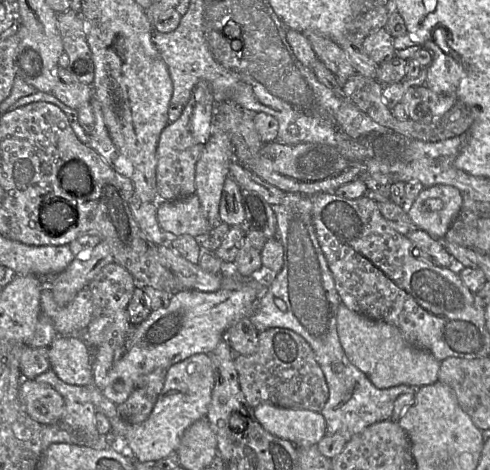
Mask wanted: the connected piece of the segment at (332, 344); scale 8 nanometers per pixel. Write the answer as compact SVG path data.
M287 193L283 202L272 208L277 219L277 238L284 249L283 266L278 274L265 280L263 294L249 319L259 333L270 328L286 328L306 340L328 386L328 399L320 411L326 422L326 434L341 433L350 438L376 422L392 419L398 396L416 394L418 388L401 384L378 389L349 361L337 333L336 317L341 301L316 235L312 197Z

